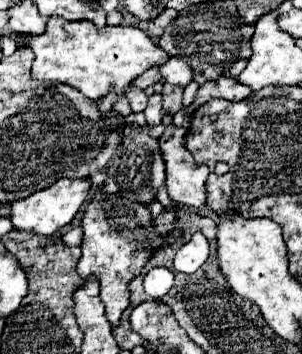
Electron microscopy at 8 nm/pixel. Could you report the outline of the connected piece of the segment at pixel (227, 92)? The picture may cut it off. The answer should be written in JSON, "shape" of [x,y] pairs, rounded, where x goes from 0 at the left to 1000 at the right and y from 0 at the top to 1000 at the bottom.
{"shape":[[[735,215],[715,232],[682,232],[675,243],[662,243],[662,254],[649,266],[649,282],[616,311],[616,322],[642,316],[656,299],[669,299],[675,288],[689,288],[702,277],[742,277],[742,282],[762,282],[762,288],[795,288],[795,282],[815,282],[828,266],[834,266],[834,254],[808,237],[795,237],[781,220]]]}

